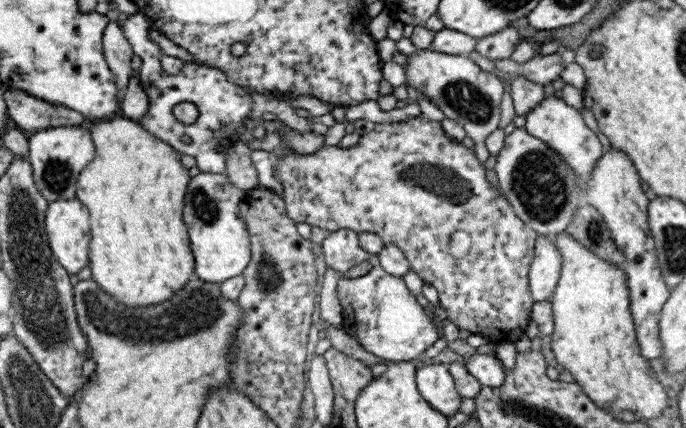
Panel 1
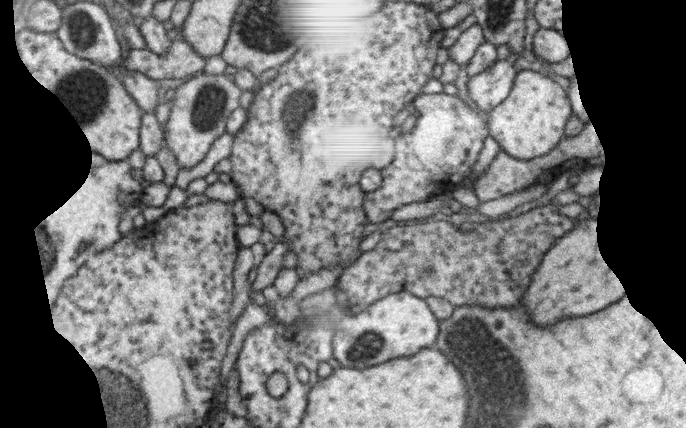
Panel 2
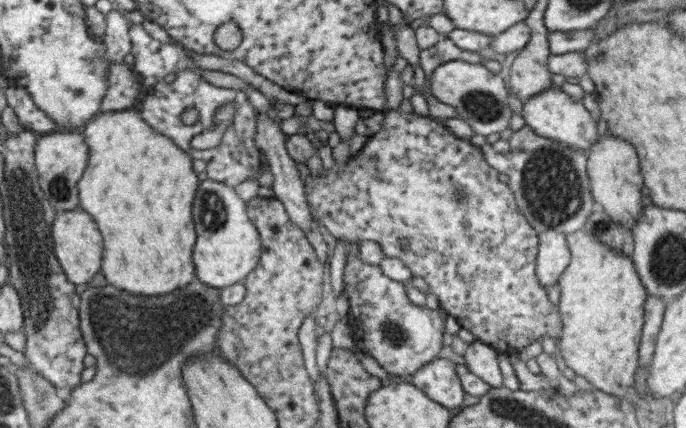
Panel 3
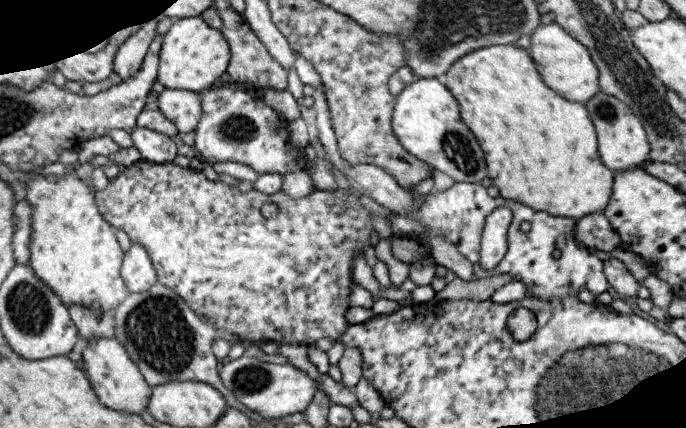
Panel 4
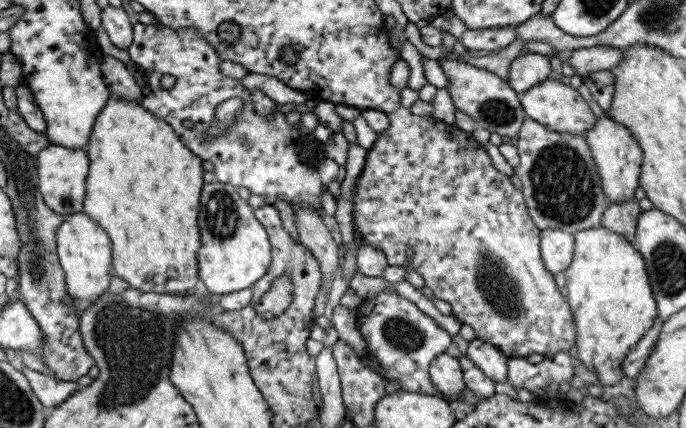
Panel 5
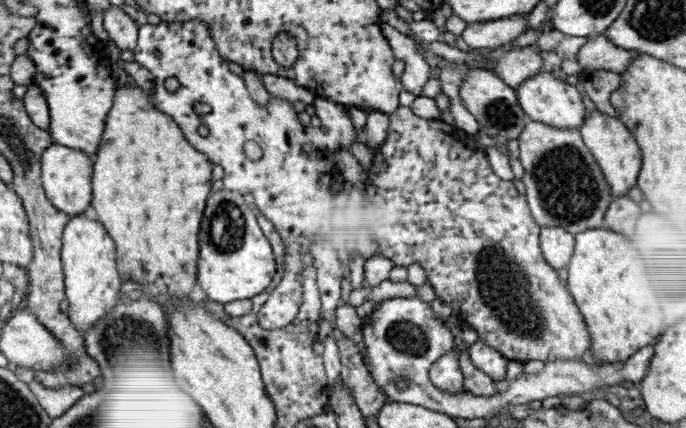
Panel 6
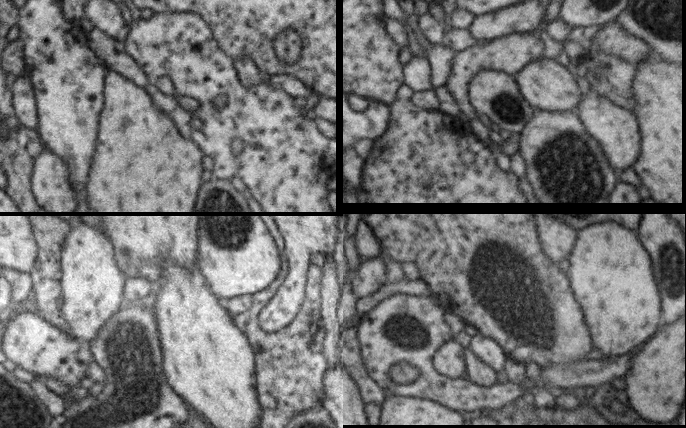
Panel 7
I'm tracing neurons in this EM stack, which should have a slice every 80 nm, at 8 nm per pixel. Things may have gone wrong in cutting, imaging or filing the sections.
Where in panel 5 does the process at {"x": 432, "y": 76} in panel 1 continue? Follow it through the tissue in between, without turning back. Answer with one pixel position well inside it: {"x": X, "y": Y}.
{"x": 489, "y": 101}

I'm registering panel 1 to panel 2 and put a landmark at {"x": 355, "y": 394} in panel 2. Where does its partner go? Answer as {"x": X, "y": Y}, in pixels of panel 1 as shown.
{"x": 164, "y": 189}

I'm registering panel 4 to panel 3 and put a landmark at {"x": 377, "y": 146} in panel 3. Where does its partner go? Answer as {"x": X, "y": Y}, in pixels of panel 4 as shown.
{"x": 341, "y": 289}

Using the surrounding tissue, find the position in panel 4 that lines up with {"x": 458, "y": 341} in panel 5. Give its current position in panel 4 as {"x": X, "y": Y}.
{"x": 185, "y": 151}

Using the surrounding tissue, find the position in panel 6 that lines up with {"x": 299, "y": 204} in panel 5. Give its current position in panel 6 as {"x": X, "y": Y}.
{"x": 302, "y": 213}

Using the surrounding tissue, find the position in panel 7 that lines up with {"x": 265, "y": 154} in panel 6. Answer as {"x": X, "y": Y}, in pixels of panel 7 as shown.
{"x": 252, "y": 145}

